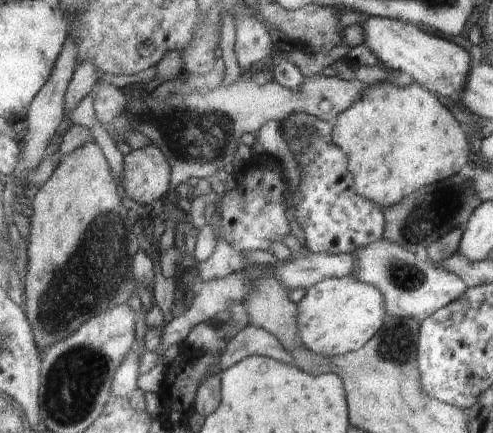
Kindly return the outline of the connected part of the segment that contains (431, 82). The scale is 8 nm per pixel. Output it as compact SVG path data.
M367 16L362 19L362 28L363 45L377 56L384 68L393 73L406 72L412 76L414 82L421 84L426 90L434 91L451 101L460 102L470 72L470 56L466 50L462 50L446 38L424 34L414 24L388 16Z

